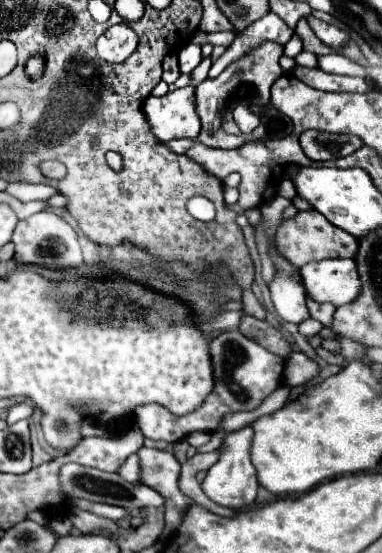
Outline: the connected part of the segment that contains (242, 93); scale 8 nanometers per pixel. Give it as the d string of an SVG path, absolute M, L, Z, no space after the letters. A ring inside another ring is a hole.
M266 41L262 43L258 49L254 49L250 55L242 57L240 61L228 65L216 79L206 79L204 83L200 83L195 90L196 112L200 116L202 122L202 131L196 139L170 139L166 141L166 145L174 151L174 153L186 153L192 145L202 143L206 147L218 147L218 149L236 149L242 147L248 141L262 141L262 139L282 139L286 135L292 133L292 119L286 117L284 113L268 107L268 99L270 99L270 87L276 79L282 77L282 67L278 63L278 59L282 57L282 49L284 45L280 43L272 43ZM236 105L262 105L266 107L264 113L270 113L262 119L264 129L254 129L252 133L244 135L236 121L232 119L232 109Z

